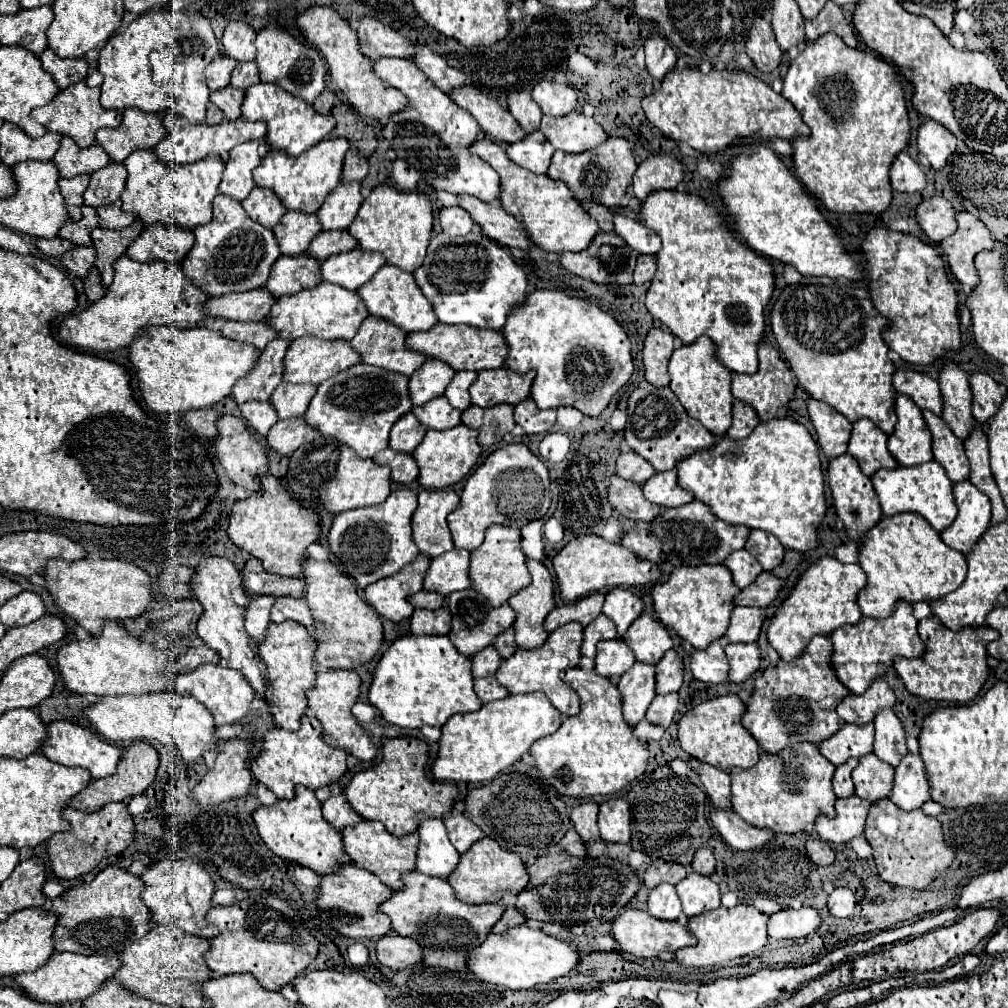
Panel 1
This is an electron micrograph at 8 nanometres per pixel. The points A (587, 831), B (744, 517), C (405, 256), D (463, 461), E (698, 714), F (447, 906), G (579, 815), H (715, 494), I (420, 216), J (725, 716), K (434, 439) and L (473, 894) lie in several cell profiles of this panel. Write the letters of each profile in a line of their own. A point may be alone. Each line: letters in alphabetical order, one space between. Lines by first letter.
A G
B H
C I
D K
E J
F
L

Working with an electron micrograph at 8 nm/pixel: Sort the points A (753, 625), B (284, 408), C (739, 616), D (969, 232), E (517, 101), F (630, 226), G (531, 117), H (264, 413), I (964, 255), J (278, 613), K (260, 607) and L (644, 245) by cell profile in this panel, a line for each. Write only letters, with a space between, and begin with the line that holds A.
A C
B
D I
E G
F L
H
J
K

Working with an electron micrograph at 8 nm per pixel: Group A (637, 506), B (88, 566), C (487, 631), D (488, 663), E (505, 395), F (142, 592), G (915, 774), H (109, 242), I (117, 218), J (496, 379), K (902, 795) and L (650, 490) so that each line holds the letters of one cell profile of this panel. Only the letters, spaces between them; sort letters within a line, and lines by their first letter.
A
B F
C
D
E J
G K
H
I
L

